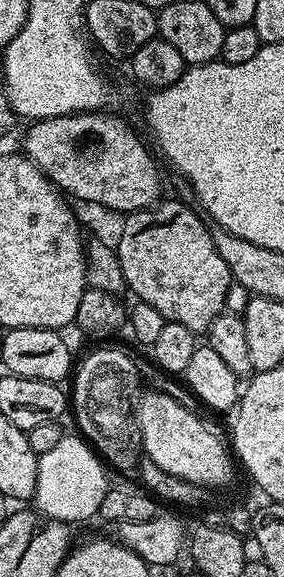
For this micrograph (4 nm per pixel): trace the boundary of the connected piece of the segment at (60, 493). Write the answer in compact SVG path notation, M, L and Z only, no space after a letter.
M65 434L58 445L50 449L50 453L42 453L38 457L38 481L34 496L34 507L39 514L69 525L77 525L91 515L99 516L102 497L106 497L110 482L100 455L83 438L73 435Z

